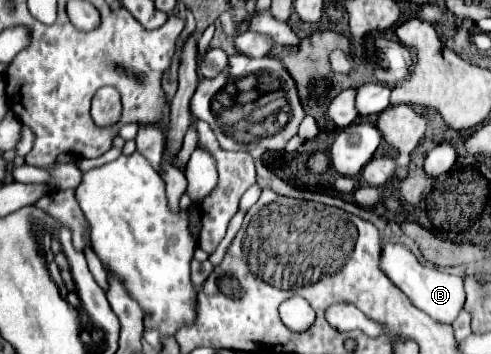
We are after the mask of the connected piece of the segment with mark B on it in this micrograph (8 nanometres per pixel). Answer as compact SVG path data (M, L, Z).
M384 242L382 244L380 270L386 274L386 278L396 288L400 288L410 298L410 302L414 302L422 312L426 312L428 316L432 316L438 322L452 324L464 306L466 292L464 292L462 278L420 264L418 258L404 244L398 244L398 242Z

